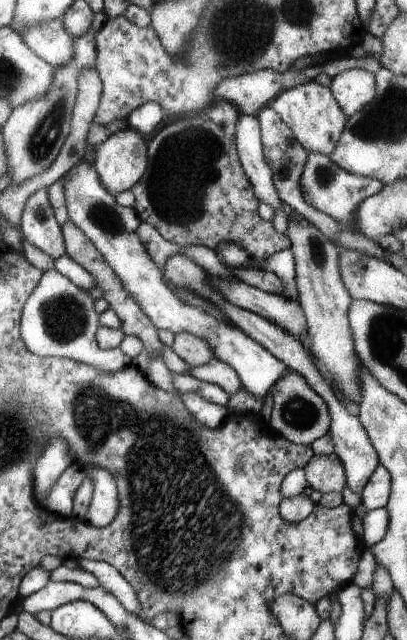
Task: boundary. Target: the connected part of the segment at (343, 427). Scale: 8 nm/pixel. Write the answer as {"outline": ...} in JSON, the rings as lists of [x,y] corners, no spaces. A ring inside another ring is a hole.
{"outline":[[[173,255],[173,257],[169,257],[169,259],[165,261],[165,277],[171,281],[171,285],[181,287],[181,289],[187,289],[187,291],[193,291],[193,293],[205,297],[207,301],[215,303],[215,305],[231,319],[231,323],[233,323],[237,329],[241,329],[247,337],[251,337],[251,339],[257,341],[261,347],[265,347],[267,351],[271,351],[277,359],[281,359],[281,361],[289,367],[289,371],[299,373],[299,375],[305,379],[305,383],[311,387],[311,391],[317,393],[317,395],[323,399],[323,403],[325,403],[325,407],[327,407],[327,413],[329,413],[329,417],[331,417],[329,435],[331,435],[331,441],[333,441],[333,455],[339,459],[339,463],[341,463],[343,469],[345,469],[347,489],[351,489],[353,493],[361,493],[363,487],[365,487],[365,483],[367,483],[367,479],[373,475],[373,471],[375,471],[377,465],[379,465],[379,455],[377,455],[375,447],[371,445],[369,435],[367,435],[367,431],[363,429],[359,417],[347,413],[347,407],[343,407],[343,401],[341,401],[341,397],[337,395],[337,391],[333,389],[333,385],[325,379],[325,375],[323,375],[323,373],[317,369],[317,365],[313,363],[313,357],[311,357],[311,353],[307,351],[305,343],[303,343],[299,337],[295,337],[291,331],[285,331],[281,325],[273,323],[271,319],[265,319],[265,317],[257,315],[257,313],[251,313],[251,311],[245,311],[245,309],[239,309],[239,307],[227,303],[219,293],[215,293],[211,287],[205,285],[205,271],[203,271],[201,267],[197,267],[195,263],[191,263],[189,259],[185,259],[183,255]]]}

